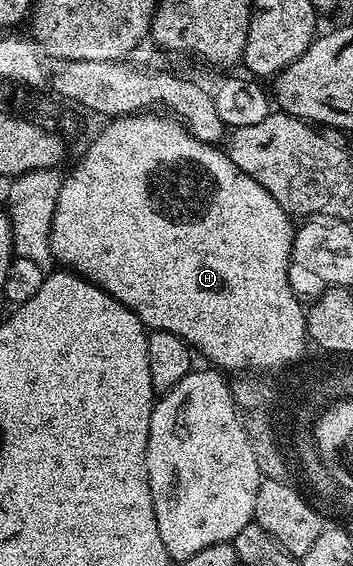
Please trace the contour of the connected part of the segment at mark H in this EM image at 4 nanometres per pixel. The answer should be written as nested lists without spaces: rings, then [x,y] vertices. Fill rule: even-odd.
[[[148,110],[133,116],[117,116],[104,124],[107,125],[96,134],[95,141],[84,150],[79,165],[64,175],[61,194],[57,198],[57,210],[53,212],[51,255],[54,263],[76,272],[117,298],[117,302],[137,314],[144,328],[177,334],[198,355],[200,352],[205,359],[212,360],[216,369],[252,368],[252,373],[263,374],[263,371],[271,372],[274,368],[287,368],[297,363],[303,351],[309,348],[309,337],[304,305],[299,305],[302,304],[300,297],[296,296],[293,286],[289,286],[289,258],[296,229],[292,217],[277,204],[263,185],[238,169],[222,147],[193,138],[187,127],[170,114]],[[147,192],[160,192],[167,196],[167,200],[163,196],[150,196]]]

